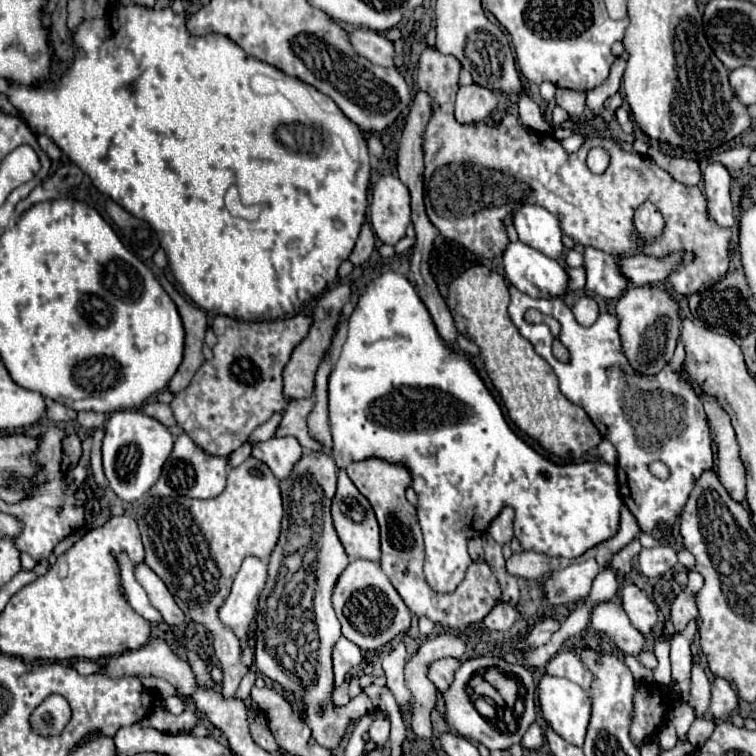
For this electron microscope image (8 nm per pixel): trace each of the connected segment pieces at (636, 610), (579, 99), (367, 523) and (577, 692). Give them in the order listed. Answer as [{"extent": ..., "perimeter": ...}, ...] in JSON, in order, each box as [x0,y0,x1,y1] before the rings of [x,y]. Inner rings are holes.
[{"extent":[623,585,659,635],"perimeter":[[[627,585],[623,589],[623,609],[629,615],[631,625],[643,635],[651,635],[659,623],[655,603],[635,585]]]},{"extent":[555,89,585,115],"perimeter":[[[557,89],[555,101],[569,115],[581,115],[583,109],[585,109],[585,93],[577,93],[577,91],[571,91],[571,89]]]},{"extent":[333,469,381,561],"perimeter":[[[341,469],[339,471],[339,483],[337,483],[337,493],[333,497],[333,525],[337,529],[337,535],[347,551],[349,557],[353,559],[369,559],[369,561],[379,561],[381,559],[381,543],[379,543],[379,523],[375,519],[373,507],[369,501],[357,491],[357,487],[351,483],[347,473]]]},{"extent":[539,673,591,747],"perimeter":[[[549,673],[539,677],[539,705],[541,705],[541,713],[543,719],[547,721],[549,727],[553,727],[553,731],[557,735],[561,735],[567,743],[573,743],[577,747],[583,745],[585,739],[585,731],[587,731],[587,723],[589,723],[589,713],[591,713],[591,701],[589,695],[573,681],[569,679],[561,679],[561,677],[553,677]]]}]

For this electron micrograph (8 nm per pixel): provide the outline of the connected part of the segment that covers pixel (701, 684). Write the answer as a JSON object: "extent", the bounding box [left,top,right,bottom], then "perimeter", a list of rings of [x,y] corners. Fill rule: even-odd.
{"extent":[689,662,709,717],"perimeter":[[[692,662],[691,669],[691,699],[689,699],[689,705],[695,707],[695,713],[697,717],[703,717],[707,707],[709,707],[709,679],[707,679],[707,673],[703,671],[703,667],[700,664]]]}

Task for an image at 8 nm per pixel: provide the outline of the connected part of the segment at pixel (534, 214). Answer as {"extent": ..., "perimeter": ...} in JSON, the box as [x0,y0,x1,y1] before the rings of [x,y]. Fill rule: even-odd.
{"extent":[513,205,563,259],"perimeter":[[[523,205],[513,215],[513,225],[517,229],[519,241],[549,255],[551,259],[559,259],[563,253],[563,233],[559,227],[559,219],[537,205]]]}

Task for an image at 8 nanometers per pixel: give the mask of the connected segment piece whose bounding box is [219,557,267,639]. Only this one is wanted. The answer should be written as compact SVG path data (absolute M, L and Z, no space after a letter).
M247 557L233 581L231 593L219 607L219 621L231 627L237 639L245 639L251 621L257 615L259 595L267 579L267 561Z

